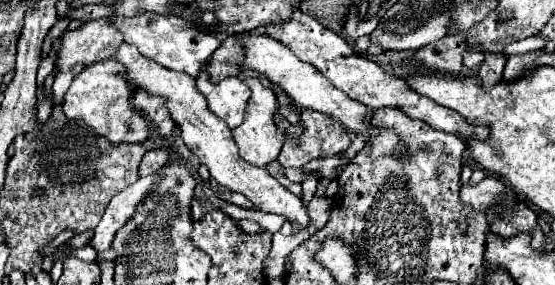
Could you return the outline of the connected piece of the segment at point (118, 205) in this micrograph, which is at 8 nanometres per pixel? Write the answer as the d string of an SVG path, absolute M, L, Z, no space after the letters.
M154 172L154 174L146 176L146 178L140 178L138 184L132 184L130 188L122 190L120 194L116 194L112 198L112 202L108 204L108 208L106 208L106 212L102 216L102 222L94 230L96 236L92 240L92 248L96 252L104 252L104 250L110 248L118 228L122 228L132 218L136 206L148 194L150 186L158 180L158 176L160 176L160 172Z

